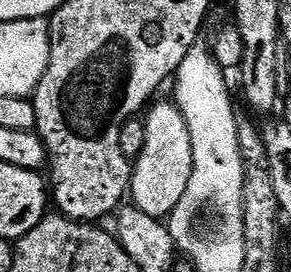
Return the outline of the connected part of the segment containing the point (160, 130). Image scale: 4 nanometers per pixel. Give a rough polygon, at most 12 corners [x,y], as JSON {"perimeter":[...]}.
{"perimeter":[[176,103],[144,117],[132,207],[172,216],[193,177],[191,130]]}

